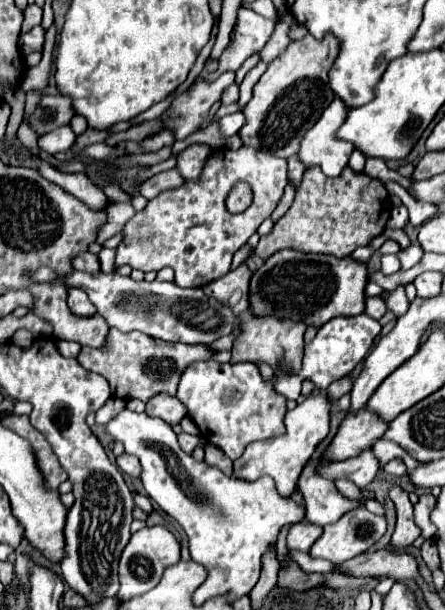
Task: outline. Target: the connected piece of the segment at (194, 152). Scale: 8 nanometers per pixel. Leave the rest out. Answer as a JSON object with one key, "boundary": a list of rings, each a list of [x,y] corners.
{"boundary":[[[191,145],[185,151],[177,155],[177,165],[175,169],[189,181],[197,181],[201,177],[201,171],[205,167],[205,161],[211,155],[209,145]]]}

